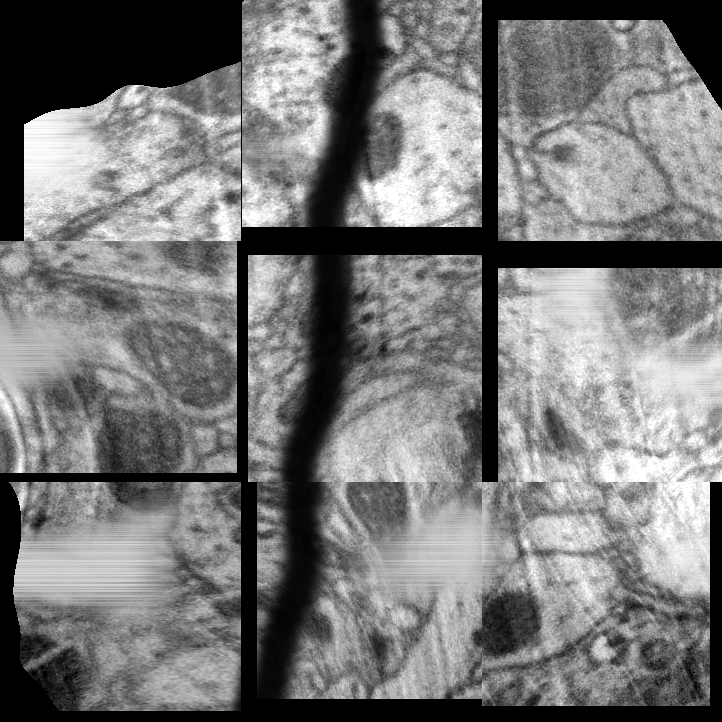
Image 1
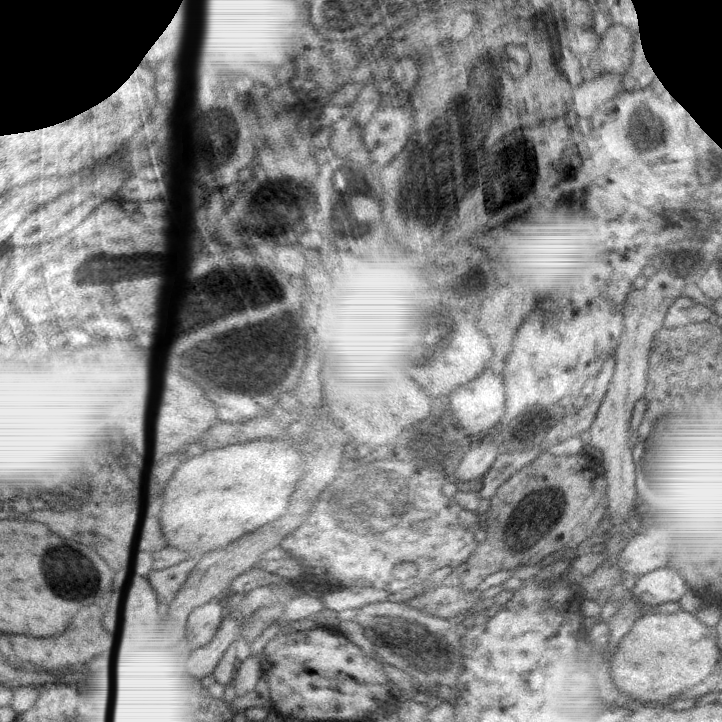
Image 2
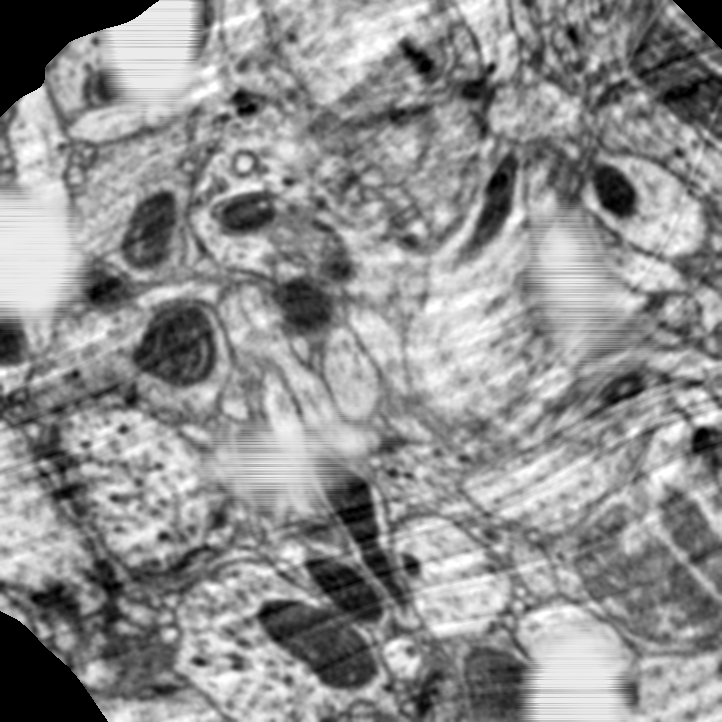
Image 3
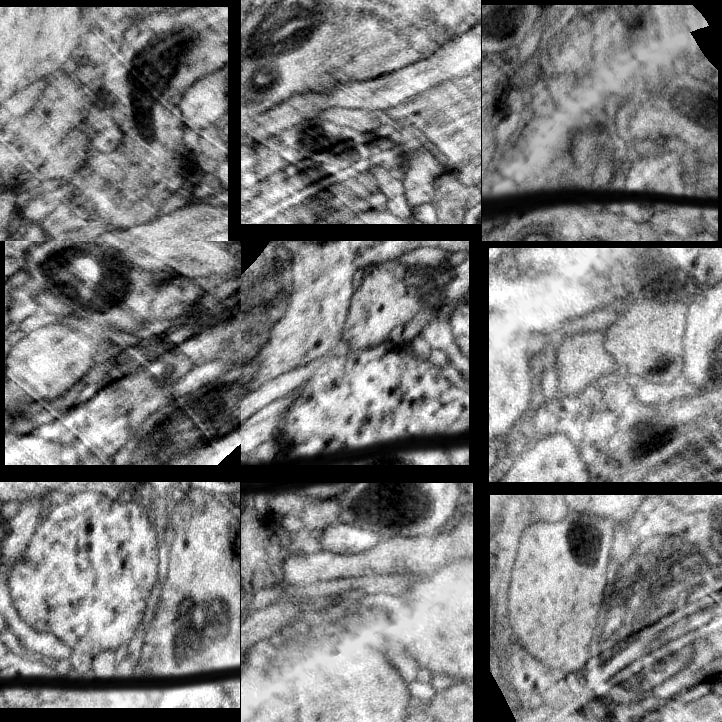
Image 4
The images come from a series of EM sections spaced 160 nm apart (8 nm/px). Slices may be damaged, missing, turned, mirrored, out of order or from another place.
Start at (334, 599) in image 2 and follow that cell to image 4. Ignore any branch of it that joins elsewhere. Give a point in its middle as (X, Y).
(364, 428)

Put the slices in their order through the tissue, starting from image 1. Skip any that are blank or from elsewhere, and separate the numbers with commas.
1, 3, 4, 2

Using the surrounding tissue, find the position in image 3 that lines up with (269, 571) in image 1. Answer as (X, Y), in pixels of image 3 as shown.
(253, 144)

